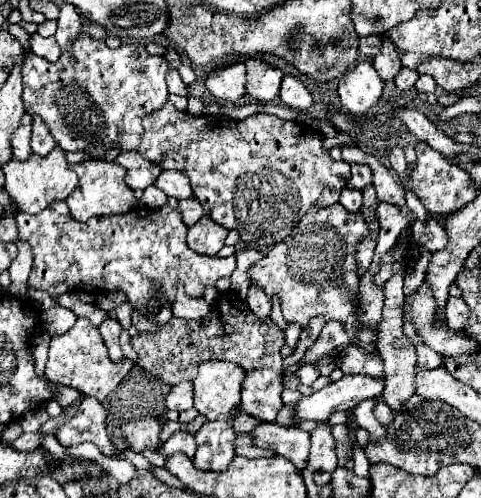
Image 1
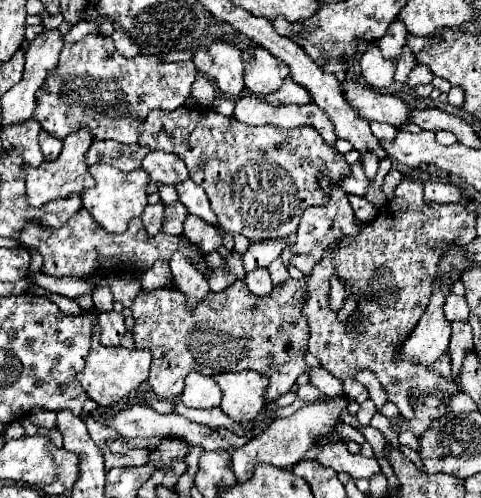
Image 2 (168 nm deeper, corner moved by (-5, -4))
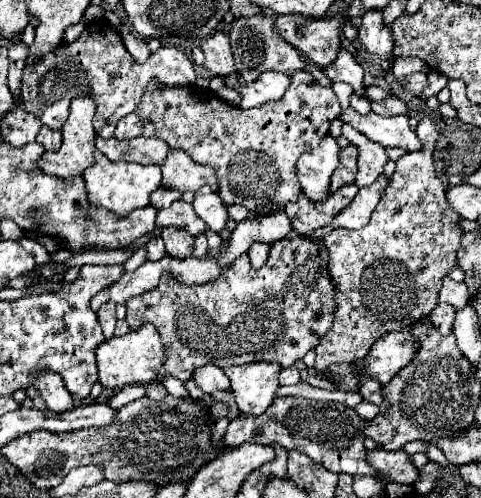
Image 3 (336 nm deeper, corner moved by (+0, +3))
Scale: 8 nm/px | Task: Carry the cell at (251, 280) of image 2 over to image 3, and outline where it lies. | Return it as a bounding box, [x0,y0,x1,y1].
[249,241,269,269]

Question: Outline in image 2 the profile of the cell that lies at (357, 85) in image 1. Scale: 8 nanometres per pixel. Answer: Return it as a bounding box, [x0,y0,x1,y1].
[360,44,396,92]

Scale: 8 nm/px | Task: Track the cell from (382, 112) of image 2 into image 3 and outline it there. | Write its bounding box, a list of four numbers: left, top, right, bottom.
[323,47,365,97]

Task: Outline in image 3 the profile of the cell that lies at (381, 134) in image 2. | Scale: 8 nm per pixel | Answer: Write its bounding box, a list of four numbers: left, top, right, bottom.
[349,93,371,115]

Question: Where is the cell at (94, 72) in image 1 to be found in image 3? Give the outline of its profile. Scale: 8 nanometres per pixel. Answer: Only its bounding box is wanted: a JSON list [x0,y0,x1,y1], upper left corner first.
[21,23,195,137]

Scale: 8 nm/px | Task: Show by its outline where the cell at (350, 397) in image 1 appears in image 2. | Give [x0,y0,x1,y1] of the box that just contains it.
[230,396,352,482]

